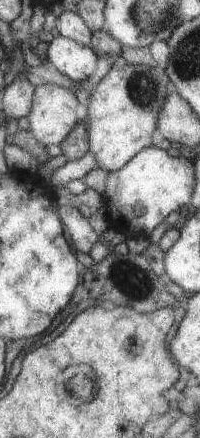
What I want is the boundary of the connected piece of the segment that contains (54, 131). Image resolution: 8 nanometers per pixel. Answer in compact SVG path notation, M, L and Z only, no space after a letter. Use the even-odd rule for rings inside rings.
M52 83L35 85L28 124L32 136L46 146L59 145L78 122L75 94Z

